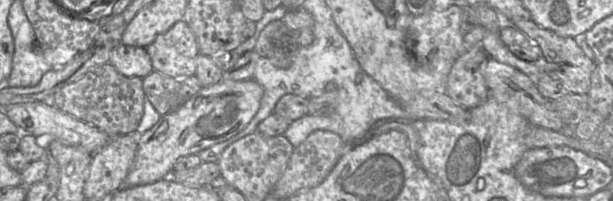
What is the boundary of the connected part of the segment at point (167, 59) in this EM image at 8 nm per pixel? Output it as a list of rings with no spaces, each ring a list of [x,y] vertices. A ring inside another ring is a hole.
[[[184,20],[178,21],[146,47],[154,71],[172,78],[196,74],[199,48],[196,36]]]

